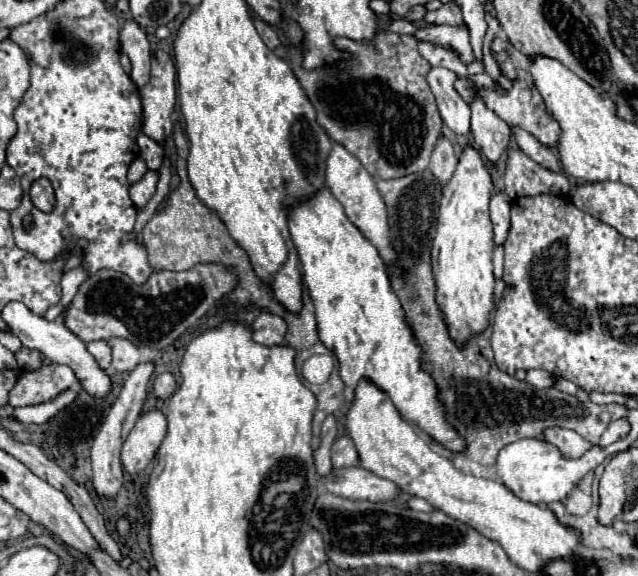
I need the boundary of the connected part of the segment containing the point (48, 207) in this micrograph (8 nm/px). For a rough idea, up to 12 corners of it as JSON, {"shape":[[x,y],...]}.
{"shape":[[46,178],[35,181],[30,197],[35,207],[50,213],[54,189]]}

